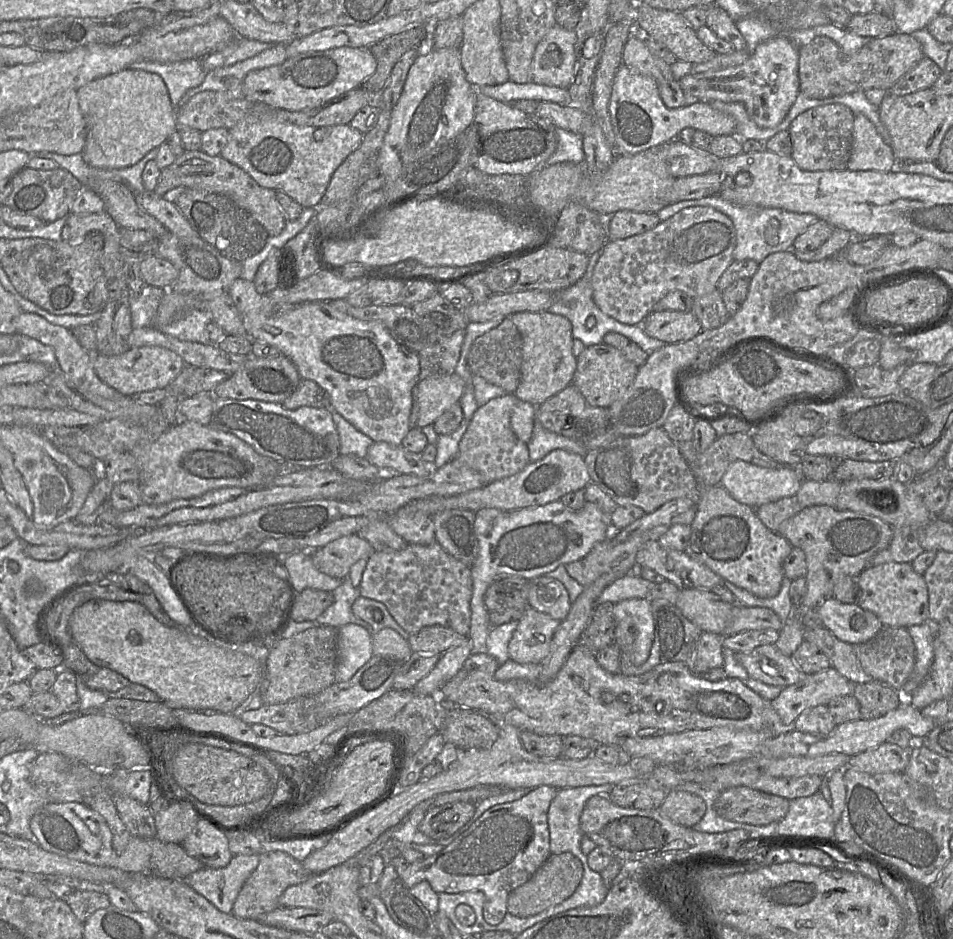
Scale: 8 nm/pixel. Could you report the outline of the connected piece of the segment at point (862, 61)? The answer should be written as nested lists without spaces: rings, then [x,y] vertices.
[[[895,32],[886,37],[871,38],[858,51],[847,54],[826,36],[815,37],[799,48],[798,76],[800,92],[806,97],[823,99],[872,88],[888,90],[924,57],[922,46],[911,34]]]

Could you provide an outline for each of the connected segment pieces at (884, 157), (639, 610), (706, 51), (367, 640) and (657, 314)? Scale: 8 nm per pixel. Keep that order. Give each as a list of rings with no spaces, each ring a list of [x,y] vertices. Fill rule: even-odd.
[[[863,114],[854,115],[853,141],[847,170],[889,172],[896,164],[892,149]]]
[[[632,598],[620,601],[613,607],[616,623],[614,644],[629,657],[634,665],[641,666],[649,658],[654,640],[654,621],[650,602],[643,598]]]
[[[636,4],[636,21],[640,33],[662,42],[680,61],[703,63],[716,55],[699,39],[681,12]]]
[[[357,624],[342,626],[337,635],[335,682],[350,680],[373,656],[372,635]]]
[[[653,311],[642,323],[647,335],[664,344],[683,343],[701,331],[701,324],[692,311]]]

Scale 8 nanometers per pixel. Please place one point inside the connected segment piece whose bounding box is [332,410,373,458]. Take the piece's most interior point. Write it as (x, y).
(354, 442)

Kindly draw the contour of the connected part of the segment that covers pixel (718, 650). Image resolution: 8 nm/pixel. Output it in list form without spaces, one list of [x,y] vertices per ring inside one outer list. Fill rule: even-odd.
[[[701,632],[695,659],[695,675],[701,676],[709,670],[720,668],[724,662],[721,634]]]

